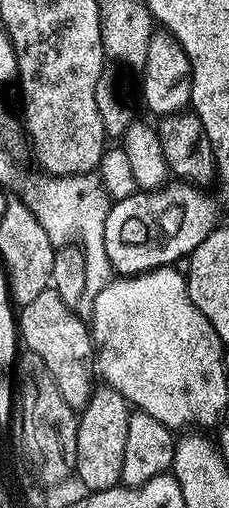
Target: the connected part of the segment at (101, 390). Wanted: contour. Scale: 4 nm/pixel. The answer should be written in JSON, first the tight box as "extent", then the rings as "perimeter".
{"extent":[78,385,131,492],"perimeter":[[[98,385],[90,395],[88,405],[78,415],[78,427],[86,427],[86,479],[81,486],[87,492],[107,491],[122,483],[124,441],[128,441],[131,414],[131,408],[120,392]]]}

